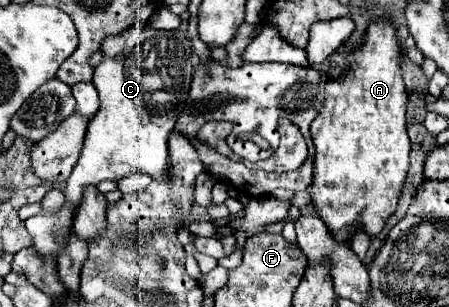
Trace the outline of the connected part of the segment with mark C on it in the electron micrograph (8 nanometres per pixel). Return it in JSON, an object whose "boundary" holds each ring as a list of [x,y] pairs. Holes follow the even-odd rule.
{"boundary":[[[136,23],[112,39],[102,43],[104,61],[96,67],[94,87],[100,95],[100,109],[88,123],[84,147],[72,175],[64,187],[64,205],[58,211],[42,211],[26,219],[26,229],[32,237],[32,249],[42,259],[58,259],[66,239],[70,237],[74,213],[88,185],[98,185],[106,179],[120,181],[132,173],[148,173],[156,181],[170,179],[168,133],[176,125],[176,115],[184,109],[192,83],[192,45],[184,31],[156,31],[146,23]],[[148,53],[156,53],[156,69],[146,67]]]}

